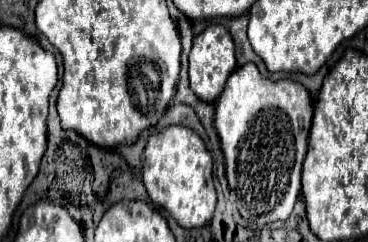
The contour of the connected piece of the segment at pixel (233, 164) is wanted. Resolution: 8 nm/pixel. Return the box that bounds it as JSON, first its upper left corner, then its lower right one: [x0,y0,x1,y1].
[215,62,313,226]

